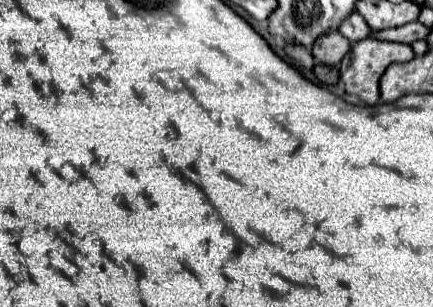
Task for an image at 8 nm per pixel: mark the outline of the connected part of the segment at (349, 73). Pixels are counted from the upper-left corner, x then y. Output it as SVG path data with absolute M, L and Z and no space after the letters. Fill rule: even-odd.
M361 39L357 41L351 51L343 57L341 61L341 81L345 83L345 91L357 95L365 105L377 105L379 101L379 79L385 73L385 69L391 63L403 63L403 61L411 61L415 57L411 45L403 45L403 43L389 43L389 41L377 41L377 39Z

